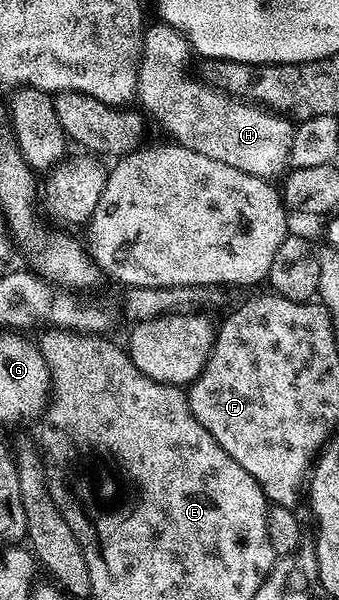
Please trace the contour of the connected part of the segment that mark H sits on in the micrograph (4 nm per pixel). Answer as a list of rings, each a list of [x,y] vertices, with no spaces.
[[[149,24],[144,30],[144,44],[140,50],[136,70],[138,105],[141,105],[172,136],[169,138],[175,144],[190,151],[198,151],[198,155],[207,155],[209,159],[218,159],[218,163],[238,167],[238,171],[246,171],[246,175],[275,179],[274,177],[281,172],[280,177],[289,168],[292,160],[292,145],[296,141],[293,122],[287,116],[242,96],[233,95],[207,80],[204,82],[196,77],[188,77],[184,69],[191,67],[192,56],[194,57],[194,50],[191,44],[176,30],[175,25]]]

